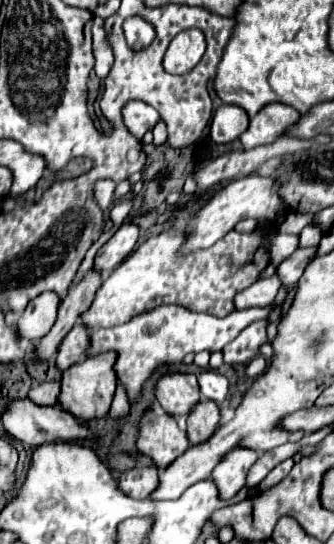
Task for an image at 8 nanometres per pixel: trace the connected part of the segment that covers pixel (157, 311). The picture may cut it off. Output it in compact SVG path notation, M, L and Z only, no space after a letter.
M159 305L151 311L143 311L129 319L127 323L111 329L97 329L89 337L89 349L85 355L95 355L103 351L117 351L115 361L115 375L119 383L125 387L129 401L137 401L143 383L153 375L153 371L159 365L173 365L181 363L187 353L199 353L199 351L221 351L227 343L231 343L241 329L245 329L249 323L257 319L265 319L271 309L233 309L227 317L215 317L209 313L197 313L189 311L179 305Z

